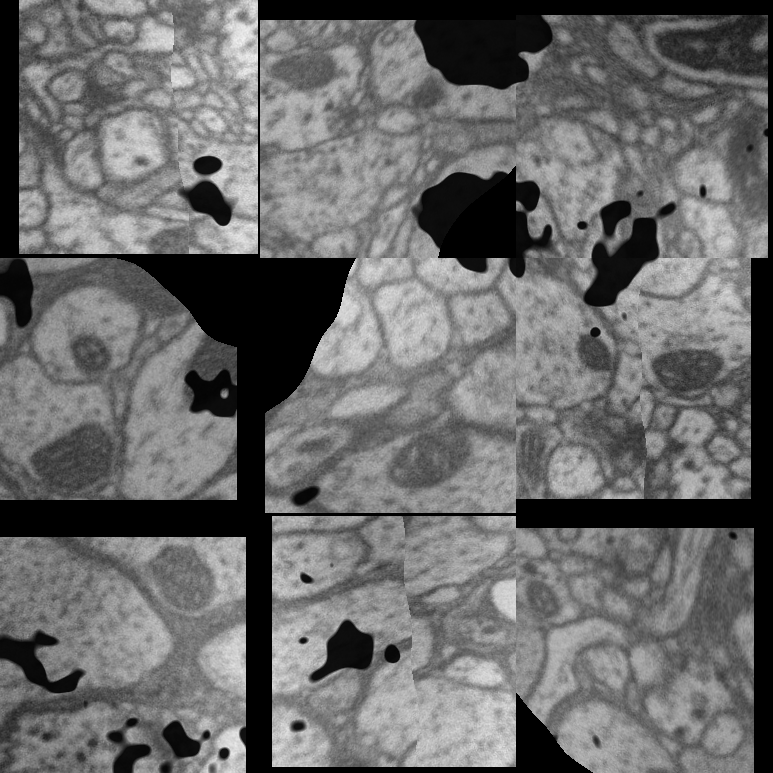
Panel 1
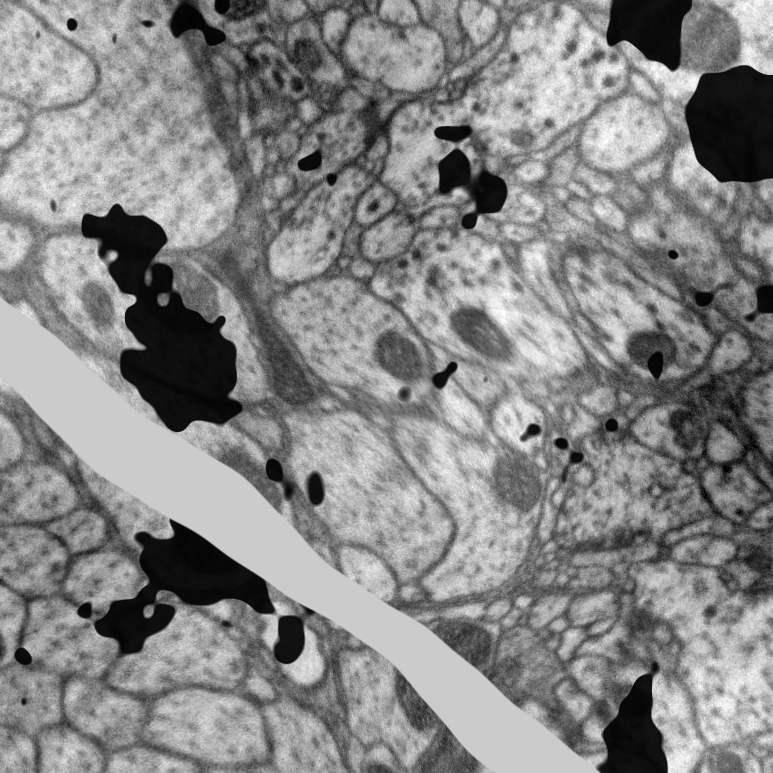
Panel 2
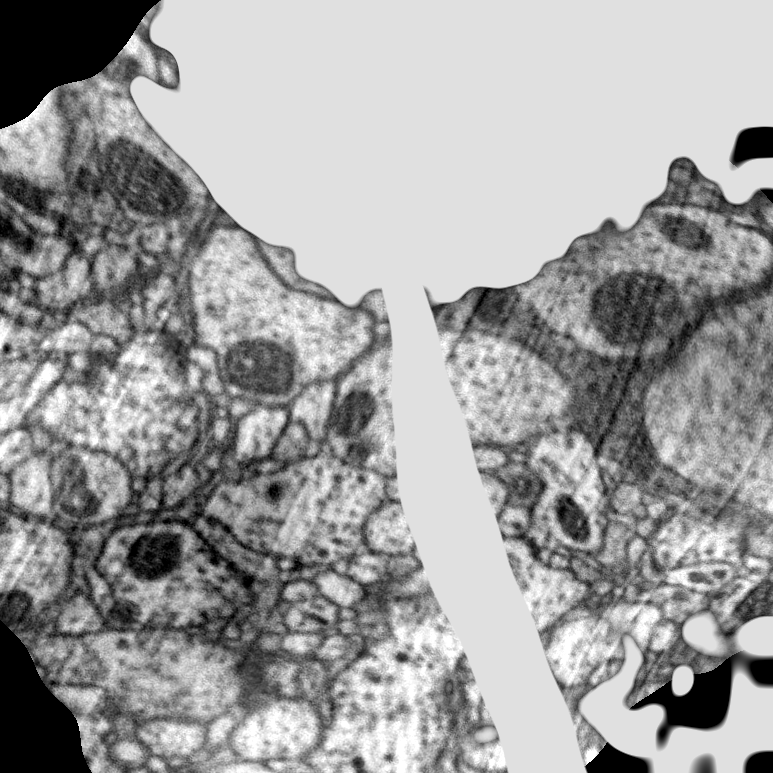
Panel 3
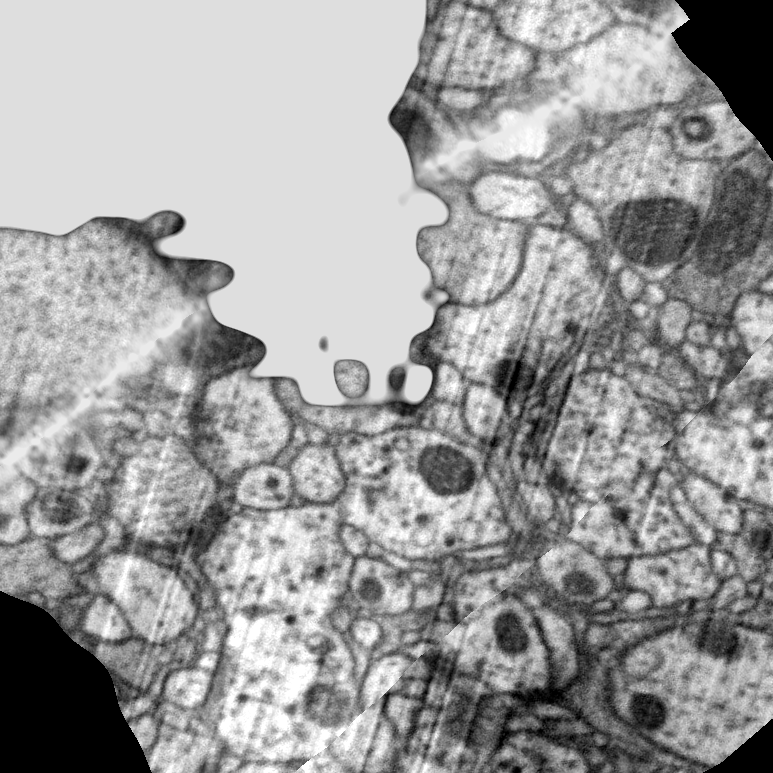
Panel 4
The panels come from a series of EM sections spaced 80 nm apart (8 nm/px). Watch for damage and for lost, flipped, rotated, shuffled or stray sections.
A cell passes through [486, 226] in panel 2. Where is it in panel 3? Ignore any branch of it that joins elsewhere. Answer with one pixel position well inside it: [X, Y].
[341, 590]

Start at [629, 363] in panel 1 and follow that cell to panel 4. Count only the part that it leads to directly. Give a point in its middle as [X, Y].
[450, 385]

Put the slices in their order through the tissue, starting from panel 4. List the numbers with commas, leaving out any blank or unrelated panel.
4, 2, 3, 1

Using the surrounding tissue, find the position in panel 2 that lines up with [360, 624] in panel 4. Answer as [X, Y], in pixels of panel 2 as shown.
[530, 171]

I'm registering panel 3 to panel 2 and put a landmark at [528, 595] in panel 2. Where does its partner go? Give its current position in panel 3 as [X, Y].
[147, 267]

